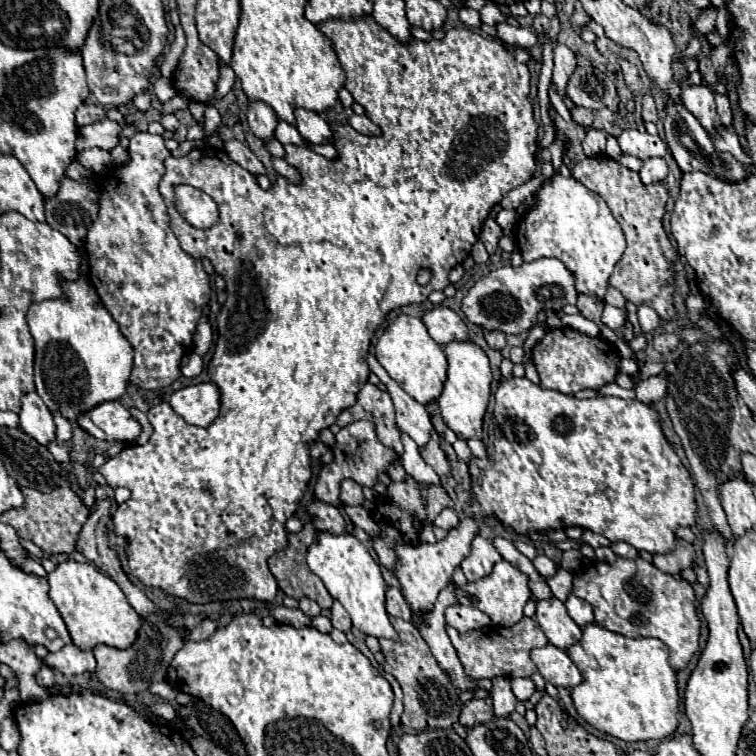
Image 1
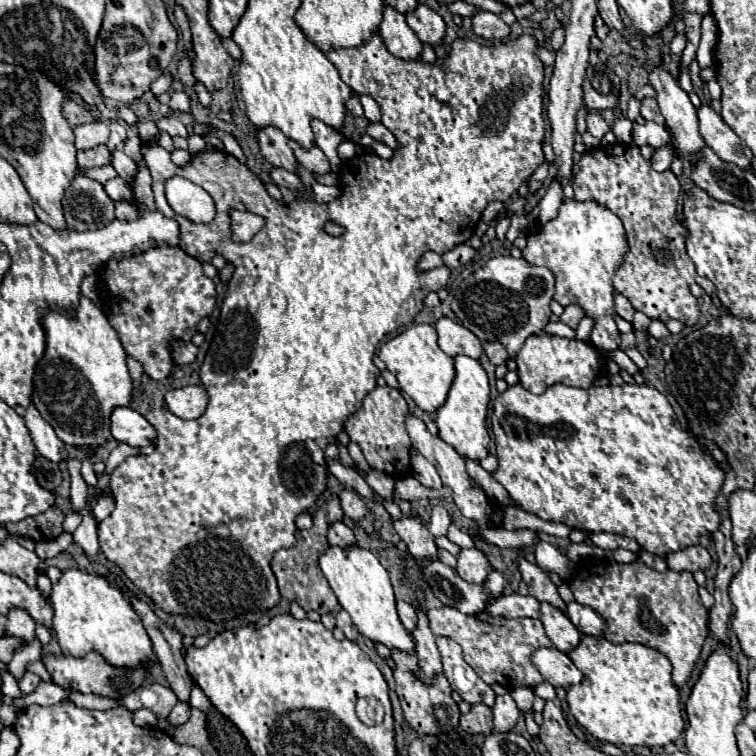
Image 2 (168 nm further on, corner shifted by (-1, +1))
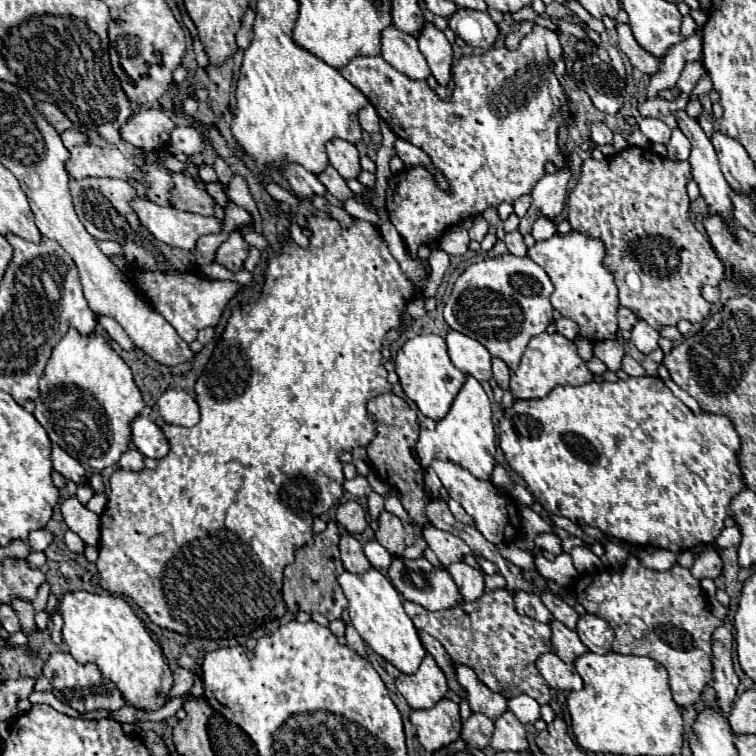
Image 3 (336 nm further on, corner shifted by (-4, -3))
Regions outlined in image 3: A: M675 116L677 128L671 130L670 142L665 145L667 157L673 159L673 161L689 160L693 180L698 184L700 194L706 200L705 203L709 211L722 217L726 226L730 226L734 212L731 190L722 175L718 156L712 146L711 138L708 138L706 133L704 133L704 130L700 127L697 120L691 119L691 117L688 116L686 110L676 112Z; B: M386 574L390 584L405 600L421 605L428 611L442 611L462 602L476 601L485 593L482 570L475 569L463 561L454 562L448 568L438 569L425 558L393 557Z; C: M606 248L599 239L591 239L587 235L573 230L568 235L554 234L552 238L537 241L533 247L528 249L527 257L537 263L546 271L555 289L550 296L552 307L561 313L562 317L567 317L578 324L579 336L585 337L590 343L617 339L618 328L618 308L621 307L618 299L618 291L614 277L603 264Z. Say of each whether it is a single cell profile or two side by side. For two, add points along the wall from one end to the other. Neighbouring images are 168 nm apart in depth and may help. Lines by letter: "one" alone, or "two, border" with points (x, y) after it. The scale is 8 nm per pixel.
A: two, border (677, 128), (689, 141), (689, 159)
B: two, border (447, 568), (446, 570), (463, 601)
C: one

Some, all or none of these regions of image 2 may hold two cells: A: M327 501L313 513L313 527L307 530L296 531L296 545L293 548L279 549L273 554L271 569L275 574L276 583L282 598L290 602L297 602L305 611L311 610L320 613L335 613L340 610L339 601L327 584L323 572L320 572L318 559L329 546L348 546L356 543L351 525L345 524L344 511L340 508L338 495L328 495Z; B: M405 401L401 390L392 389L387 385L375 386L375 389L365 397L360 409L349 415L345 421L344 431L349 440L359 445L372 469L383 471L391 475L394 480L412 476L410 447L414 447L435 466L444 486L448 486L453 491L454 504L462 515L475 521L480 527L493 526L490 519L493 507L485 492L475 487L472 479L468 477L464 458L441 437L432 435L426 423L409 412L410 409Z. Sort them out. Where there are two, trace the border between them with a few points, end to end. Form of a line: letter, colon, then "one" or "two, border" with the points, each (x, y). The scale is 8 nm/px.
A: two, border (344, 520), (335, 520), (327, 528), (326, 539), (329, 545)
B: two, border (409, 412), (404, 417), (404, 427), (411, 445)

